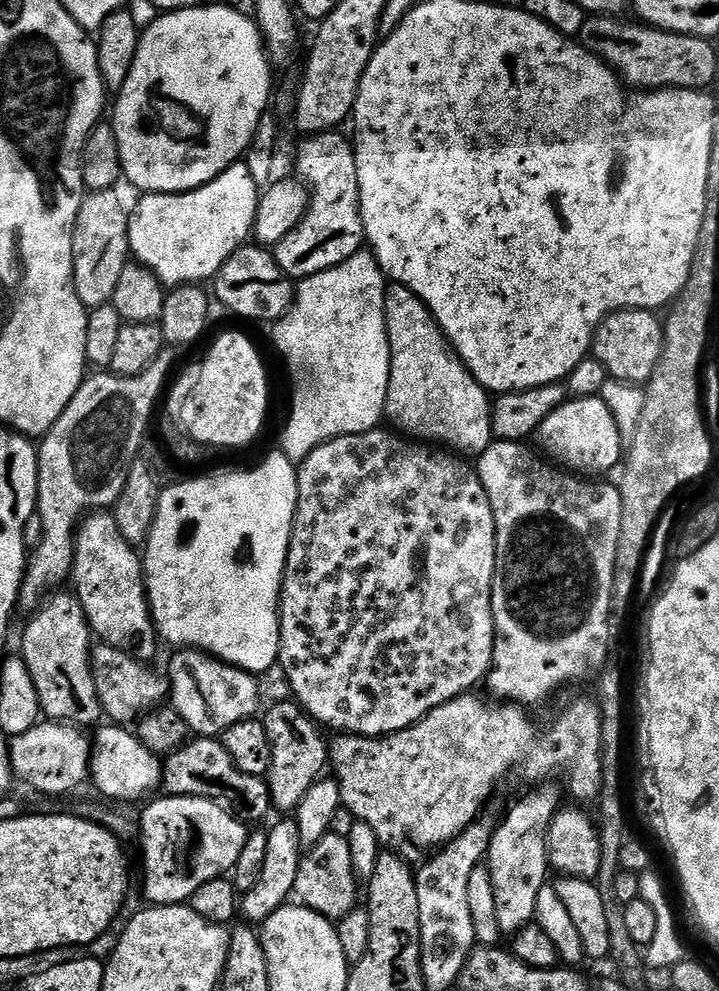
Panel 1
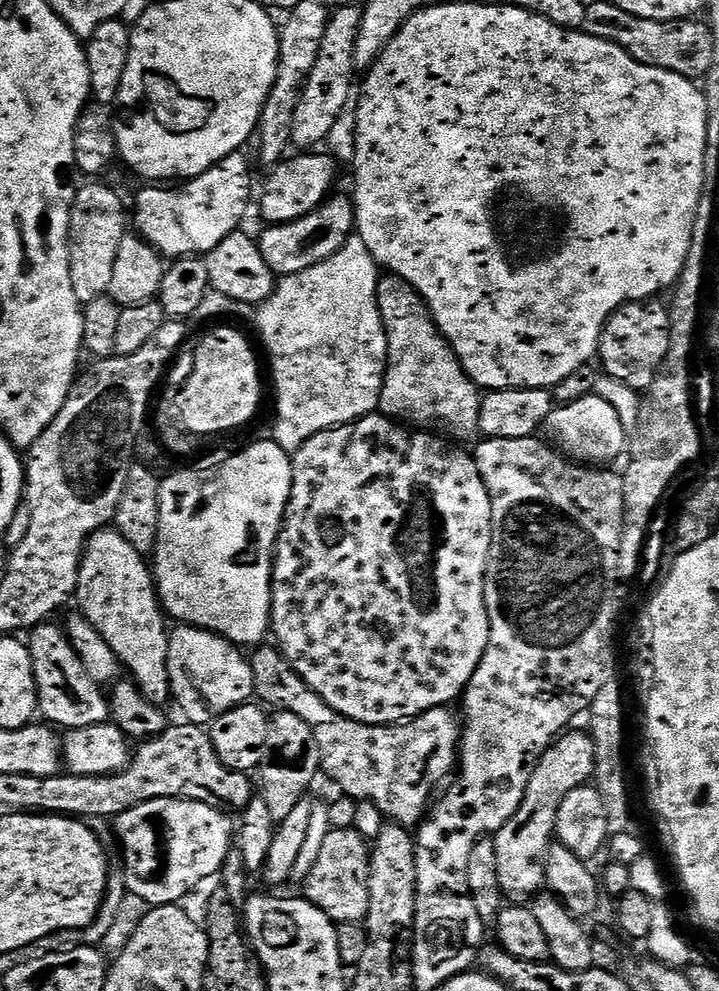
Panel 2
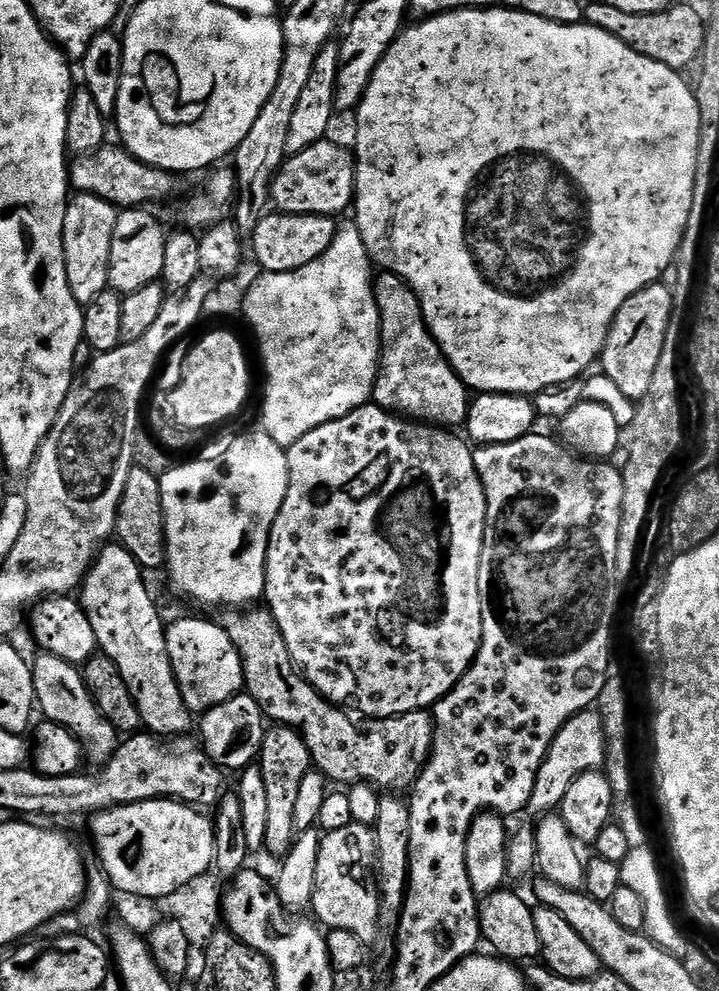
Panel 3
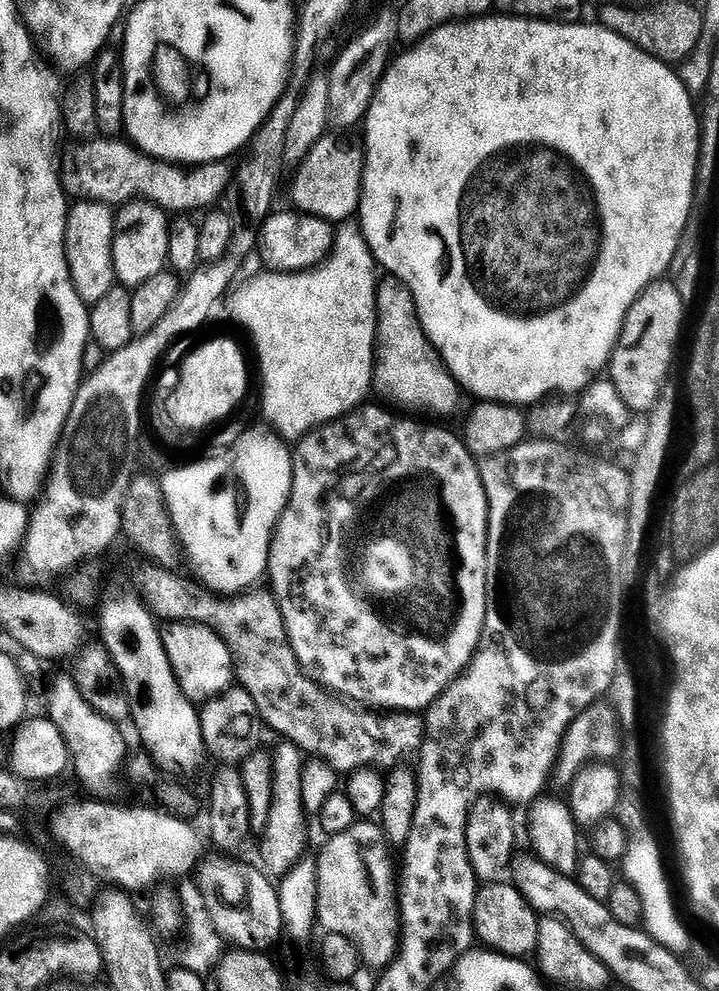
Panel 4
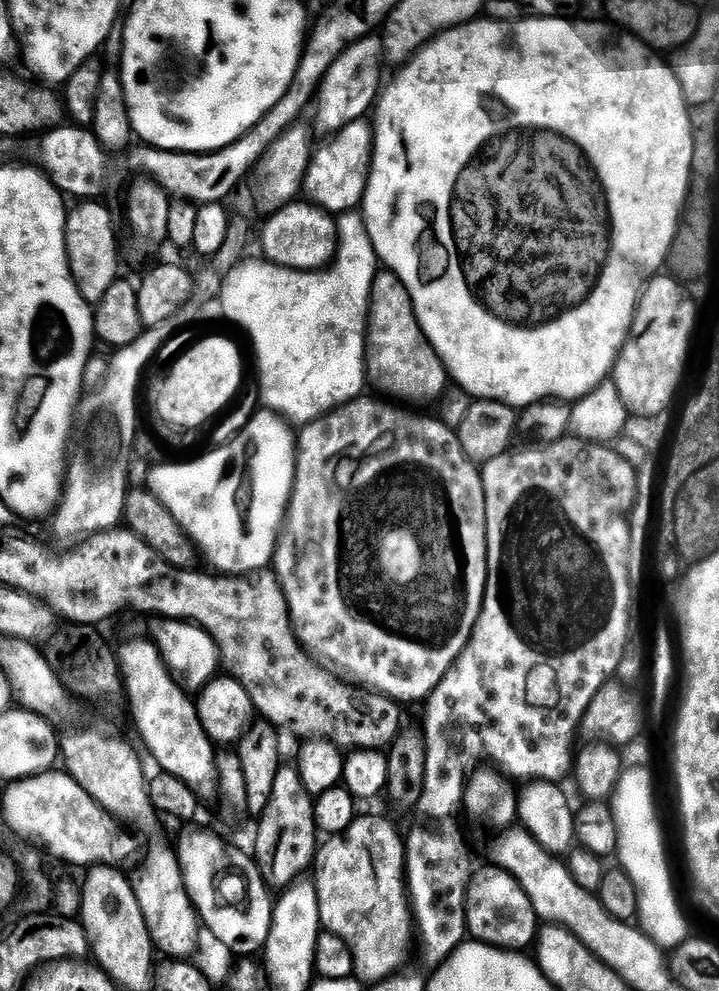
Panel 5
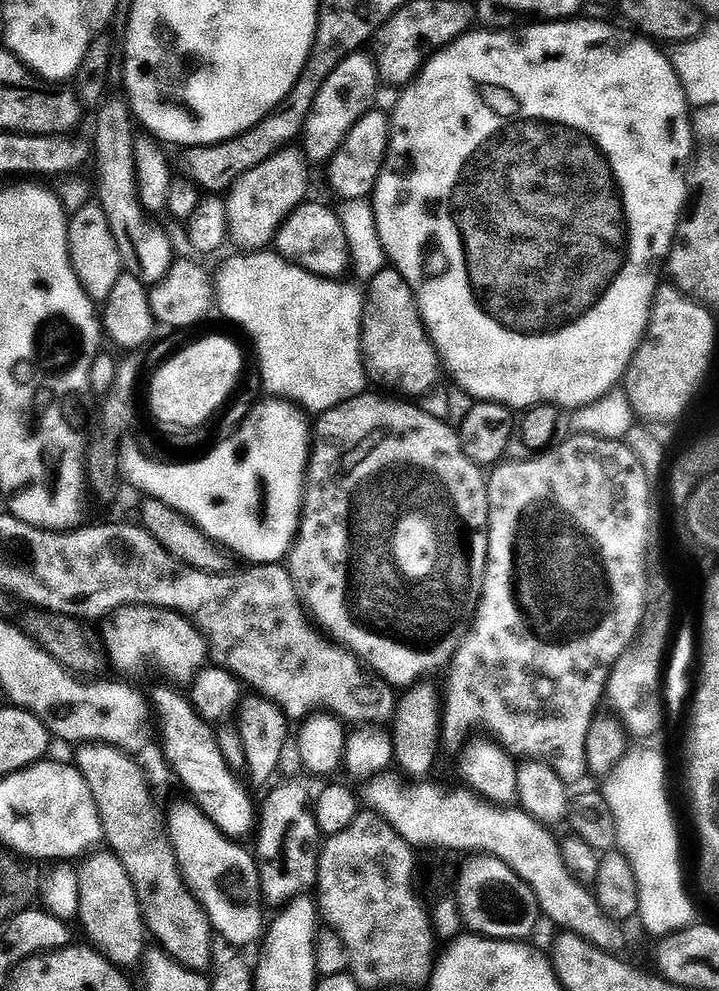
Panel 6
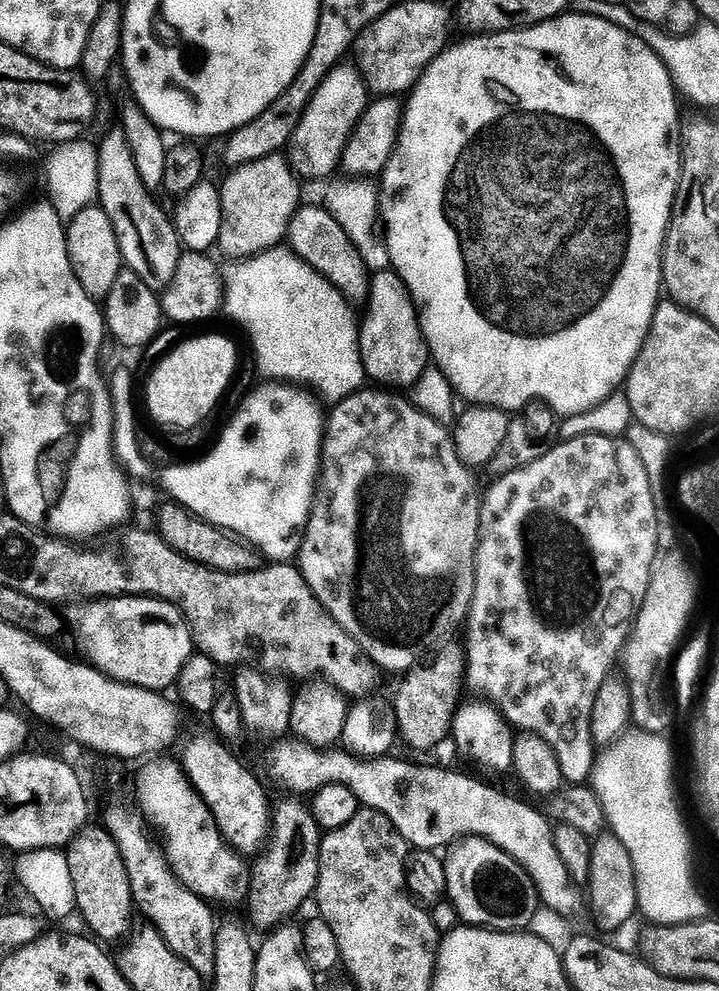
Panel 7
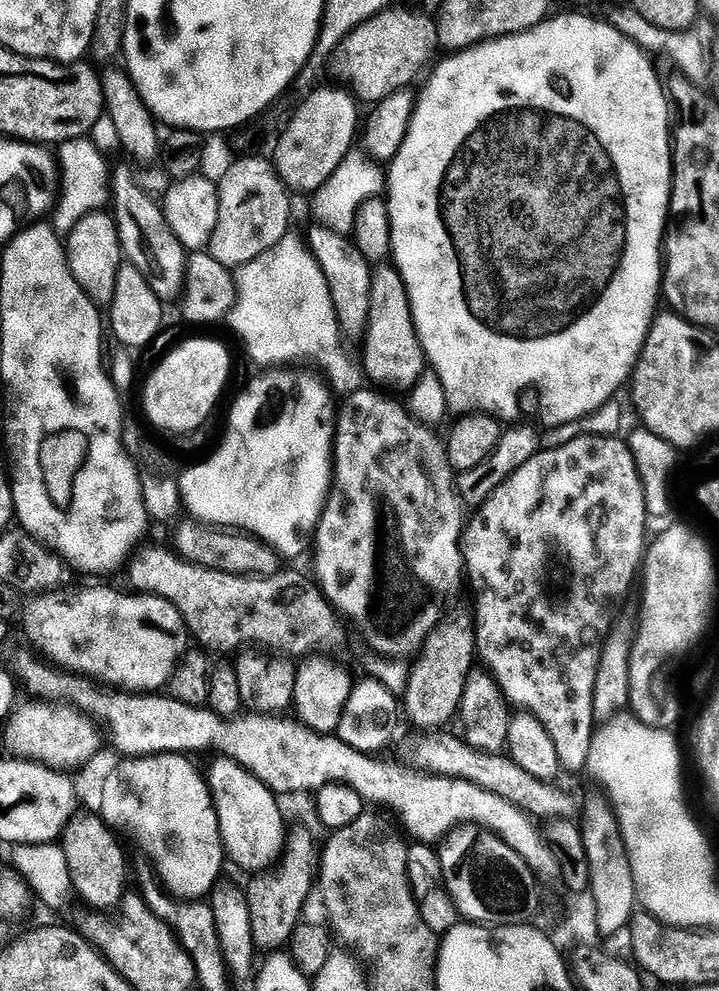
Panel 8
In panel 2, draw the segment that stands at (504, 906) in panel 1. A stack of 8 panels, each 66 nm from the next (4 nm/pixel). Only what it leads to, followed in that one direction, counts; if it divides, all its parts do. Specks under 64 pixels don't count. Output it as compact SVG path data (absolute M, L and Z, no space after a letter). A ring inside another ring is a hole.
M567 731L548 748L540 758L527 786L525 798L513 819L495 833L494 841L498 856L498 882L505 897L535 897L545 887L545 868L550 857L548 847L554 844L558 809L572 790L583 787L594 775L595 744L587 731Z

